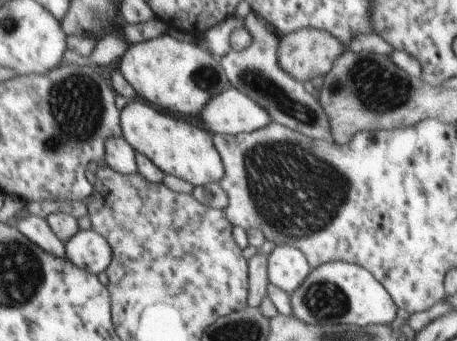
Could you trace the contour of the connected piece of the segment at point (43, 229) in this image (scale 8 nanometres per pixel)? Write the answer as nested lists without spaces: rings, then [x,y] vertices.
[[[30,214],[28,217],[18,218],[17,228],[22,235],[33,240],[50,255],[65,257],[64,241],[53,231],[46,219]]]

